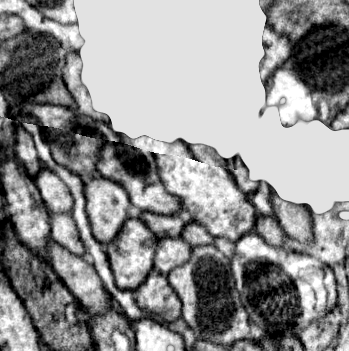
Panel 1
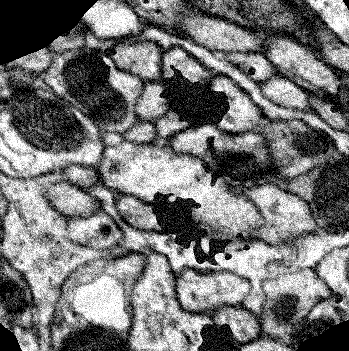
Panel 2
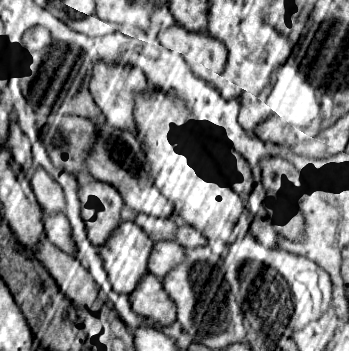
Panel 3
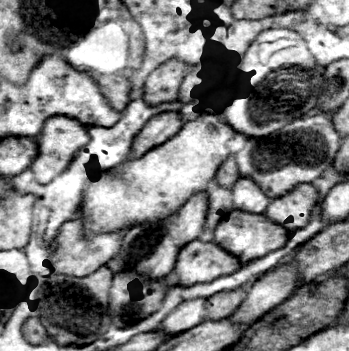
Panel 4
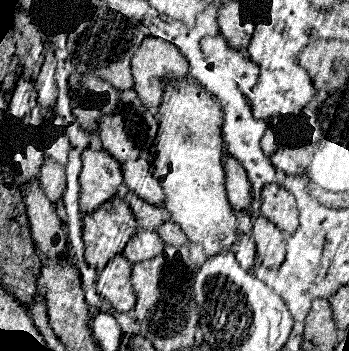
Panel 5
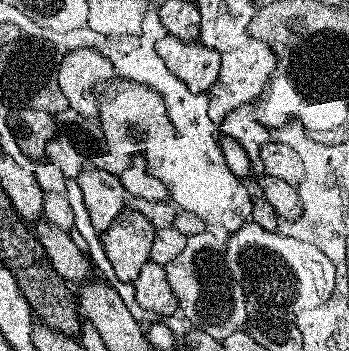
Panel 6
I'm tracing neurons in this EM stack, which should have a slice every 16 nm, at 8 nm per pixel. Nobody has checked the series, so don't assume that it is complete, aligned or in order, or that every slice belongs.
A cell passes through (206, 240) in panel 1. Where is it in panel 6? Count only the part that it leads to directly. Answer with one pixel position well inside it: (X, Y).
(188, 222)

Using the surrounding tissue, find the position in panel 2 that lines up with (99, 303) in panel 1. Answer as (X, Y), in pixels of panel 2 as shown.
(186, 23)

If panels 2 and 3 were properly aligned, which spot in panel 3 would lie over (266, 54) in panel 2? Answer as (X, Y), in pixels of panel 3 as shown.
(44, 237)

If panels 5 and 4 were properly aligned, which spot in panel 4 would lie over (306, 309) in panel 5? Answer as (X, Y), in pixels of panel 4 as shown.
(247, 23)

